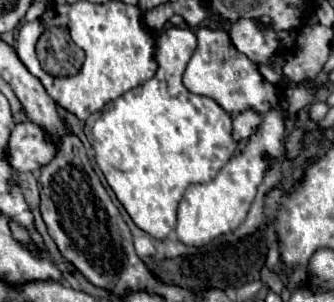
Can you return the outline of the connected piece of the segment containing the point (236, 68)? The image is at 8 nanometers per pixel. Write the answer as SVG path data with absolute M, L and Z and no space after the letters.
M201 28L197 32L197 40L199 40L197 50L191 56L187 70L183 74L183 84L187 86L187 90L195 94L211 96L221 108L227 108L231 116L237 116L245 108L253 108L263 114L263 124L251 134L245 150L233 156L211 182L193 184L191 188L187 188L183 200L179 202L177 228L175 228L177 238L187 246L205 246L219 236L231 234L245 220L249 206L255 198L257 186L267 168L267 162L263 156L269 154L273 158L281 158L285 150L281 142L285 132L283 108L281 108L281 98L275 84L267 82L257 72L257 66L247 56L243 56L233 48L229 34L225 30Z

